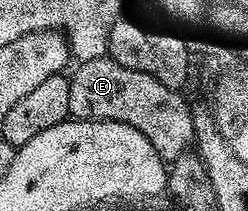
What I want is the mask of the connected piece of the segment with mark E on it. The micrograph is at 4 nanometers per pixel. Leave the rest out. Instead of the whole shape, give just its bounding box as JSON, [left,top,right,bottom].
[70,57,194,164]

